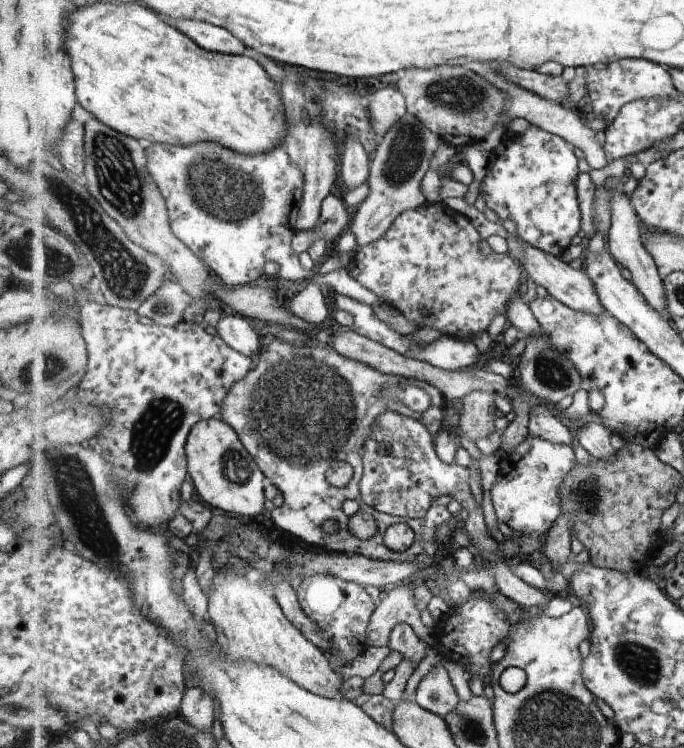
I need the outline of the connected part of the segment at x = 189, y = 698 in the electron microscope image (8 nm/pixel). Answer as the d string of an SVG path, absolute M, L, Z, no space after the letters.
M196 685L186 689L180 715L200 731L209 732L215 724L215 708L214 698Z

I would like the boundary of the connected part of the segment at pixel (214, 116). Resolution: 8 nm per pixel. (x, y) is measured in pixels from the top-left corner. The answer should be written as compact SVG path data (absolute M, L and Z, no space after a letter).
M95 3L71 16L67 52L73 58L77 96L81 104L102 123L121 134L161 143L189 147L211 142L243 155L262 155L283 144L287 134L286 106L281 87L267 70L249 56L204 49L190 36L141 3Z

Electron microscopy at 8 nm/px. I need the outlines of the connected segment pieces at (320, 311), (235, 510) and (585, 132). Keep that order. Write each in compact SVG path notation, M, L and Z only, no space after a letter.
M311 280L305 289L292 298L291 310L293 314L306 320L314 326L324 327L328 323L329 306L319 288L320 280Z
M220 417L200 420L189 433L186 455L190 482L205 504L259 522L265 510L267 477L230 424Z
M480 62L479 70L477 73L487 77L492 83L495 83L501 90L504 90L508 94L506 100L506 108L504 111L511 118L524 118L533 123L535 127L545 129L547 132L556 134L568 140L571 146L578 147L585 155L584 159L589 167L593 168L605 168L609 164L609 159L606 155L604 146L599 144L597 140L597 134L592 128L589 128L585 124L585 120L575 111L575 108L567 108L561 103L554 103L546 98L540 97L534 92L528 91L510 80L507 80L505 75L502 75L499 71L489 68L484 62Z

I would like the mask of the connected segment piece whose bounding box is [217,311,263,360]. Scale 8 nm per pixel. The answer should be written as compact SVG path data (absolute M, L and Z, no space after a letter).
M227 311L217 326L217 332L234 349L240 353L257 359L263 350L260 335L255 328L239 314Z

